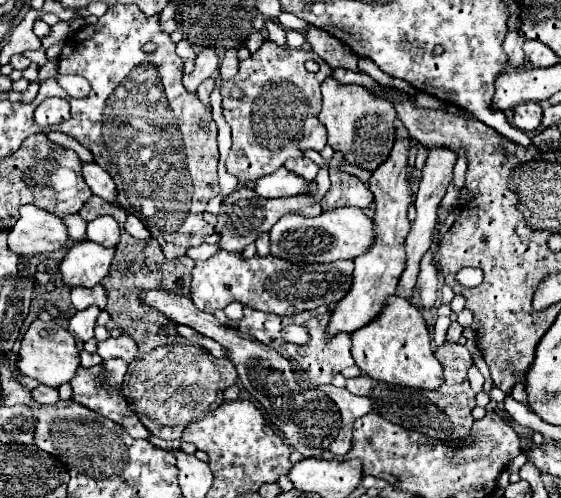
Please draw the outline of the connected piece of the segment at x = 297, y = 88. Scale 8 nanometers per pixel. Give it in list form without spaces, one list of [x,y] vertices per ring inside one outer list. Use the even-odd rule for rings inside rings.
[[[268,40],[248,60],[242,60],[238,74],[232,80],[220,84],[224,118],[232,128],[232,148],[226,158],[226,170],[234,174],[240,182],[254,182],[266,174],[276,172],[288,158],[300,158],[308,148],[320,152],[326,146],[326,128],[318,120],[320,102],[322,102],[320,84],[330,76],[332,76],[332,68],[328,68],[328,64],[324,64],[324,60],[320,60],[320,56],[316,56],[312,50],[282,48]],[[308,60],[314,60],[318,64],[318,72],[306,70]],[[232,86],[242,88],[246,92],[246,98],[232,100],[228,94]]]

